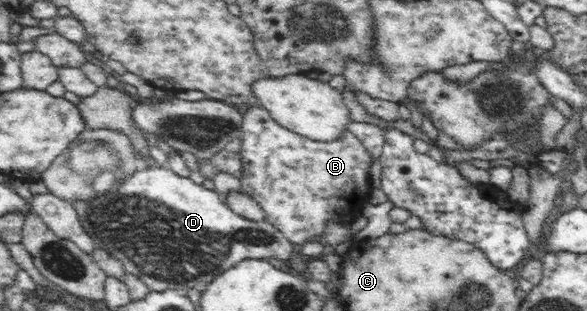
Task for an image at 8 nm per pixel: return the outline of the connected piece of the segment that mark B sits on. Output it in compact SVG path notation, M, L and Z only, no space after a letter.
M249 107L246 112L242 115L242 125L241 127L241 145L238 153L241 154L241 160L244 162L244 175L242 175L239 180L243 191L248 195L253 197L254 201L259 203L259 206L264 210L264 219L270 222L274 227L278 228L283 236L291 241L293 244L299 248L302 244L307 241L318 241L322 245L328 248L327 242L322 236L326 225L330 220L337 220L339 222L344 222L346 220L355 218L362 209L364 201L367 201L368 195L372 189L371 182L369 178L370 166L372 165L373 158L368 154L368 151L364 146L362 146L361 141L359 141L350 131L346 131L342 135L342 138L338 138L335 141L330 142L320 142L313 141L309 138L303 137L298 133L293 133L286 129L285 126L280 125L267 111L262 107Z

